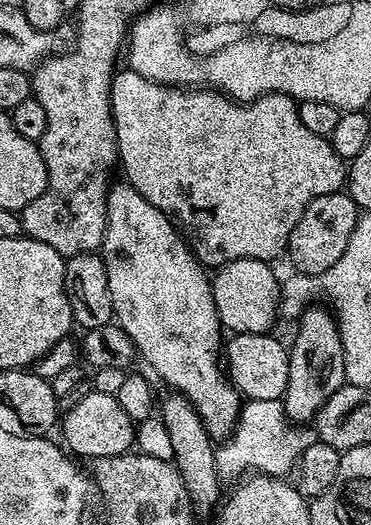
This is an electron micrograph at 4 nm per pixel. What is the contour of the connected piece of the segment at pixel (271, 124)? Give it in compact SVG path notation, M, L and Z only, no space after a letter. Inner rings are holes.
M128 67L114 73L111 83L111 107L113 122L117 132L117 156L120 168L125 168L124 180L128 181L147 203L159 207L163 215L172 221L177 232L184 237L198 261L206 267L220 267L235 259L259 259L270 263L276 262L276 257L289 248L289 236L295 231L295 223L303 215L303 211L319 195L331 195L342 192L347 181L347 165L343 158L333 150L327 137L314 135L299 119L298 102L282 93L268 93L254 101L235 101L215 89L208 87L170 87L157 81L147 79Z

